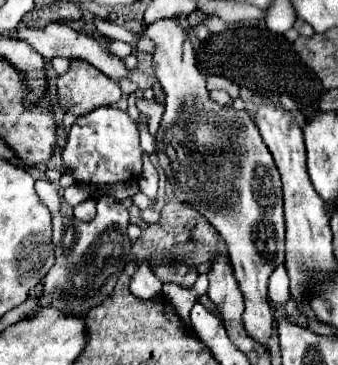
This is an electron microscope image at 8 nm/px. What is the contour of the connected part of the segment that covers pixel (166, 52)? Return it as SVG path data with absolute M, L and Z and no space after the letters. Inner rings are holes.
M99 16L93 18L93 24L103 36L113 38L113 40L123 40L123 42L132 44L132 36L137 36L137 38L147 36L155 42L157 50L153 54L153 66L155 66L155 76L161 82L163 92L165 92L165 114L163 114L159 132L155 136L159 164L165 170L175 190L177 200L187 202L189 206L195 206L195 210L205 214L205 218L209 218L209 222L217 228L217 232L225 240L233 270L235 270L235 278L245 296L245 312L243 312L245 332L253 342L257 342L263 348L269 348L269 342L273 336L273 316L271 316L269 302L267 302L267 280L271 272L285 260L285 218L283 218L283 196L281 196L279 172L255 122L243 110L233 110L231 104L219 106L209 98L209 92L205 88L205 76L197 70L193 46L185 32L187 16L159 20L138 34L133 34L121 26L115 26L109 20L99 18Z

